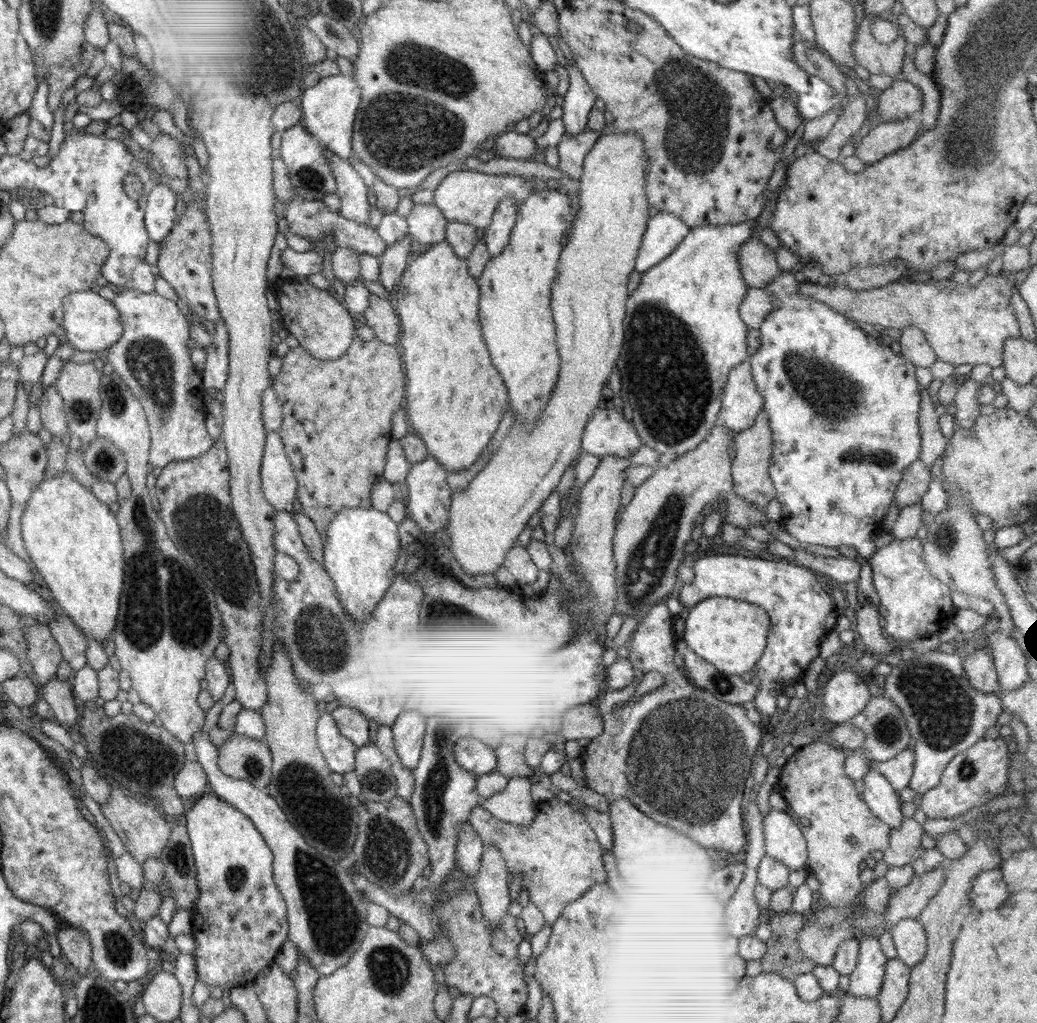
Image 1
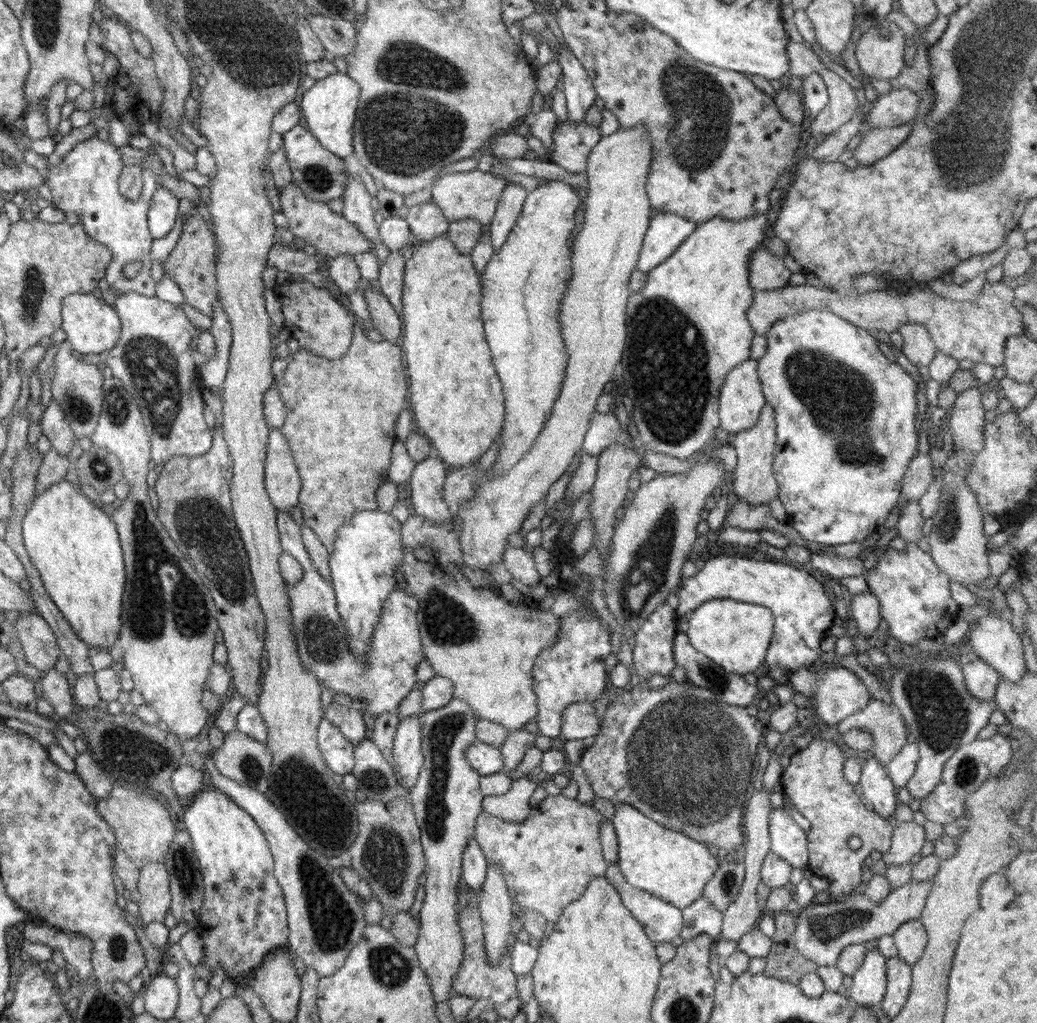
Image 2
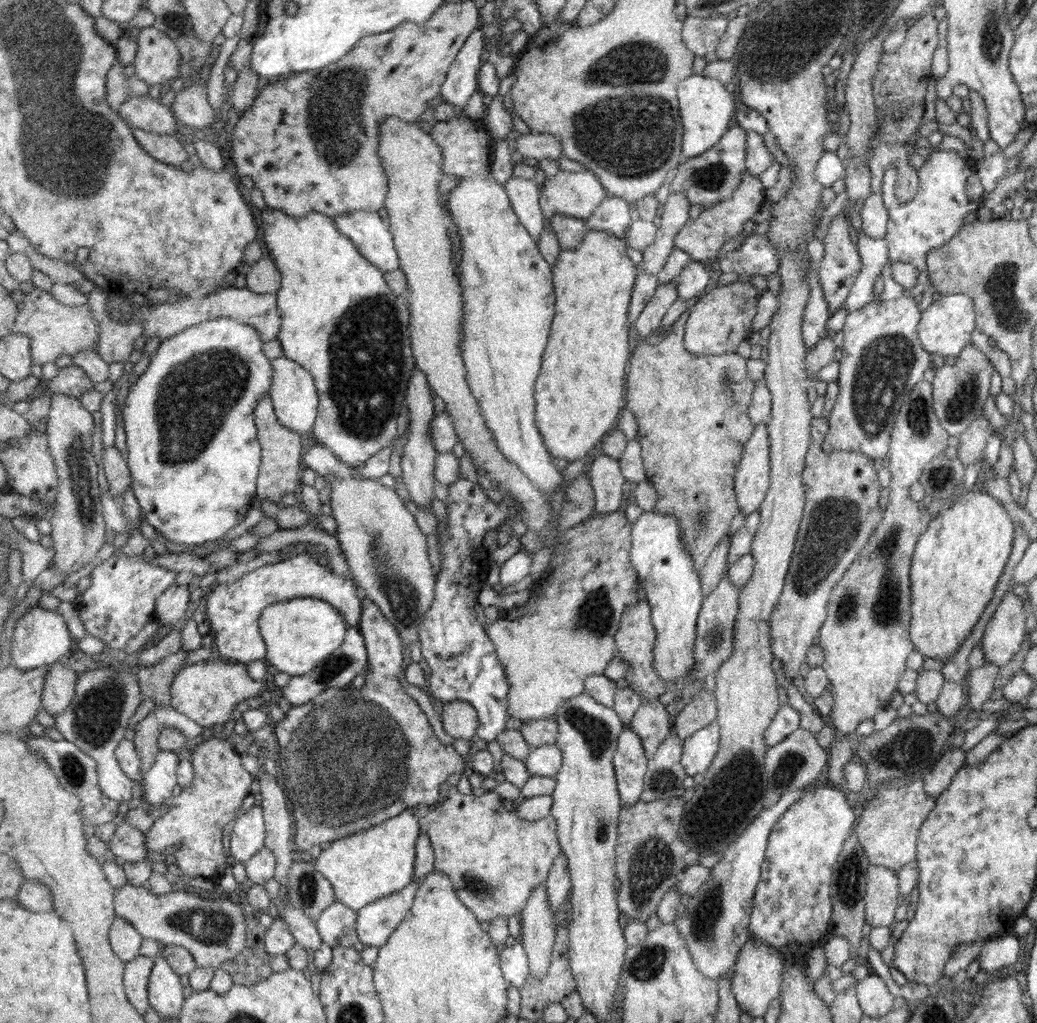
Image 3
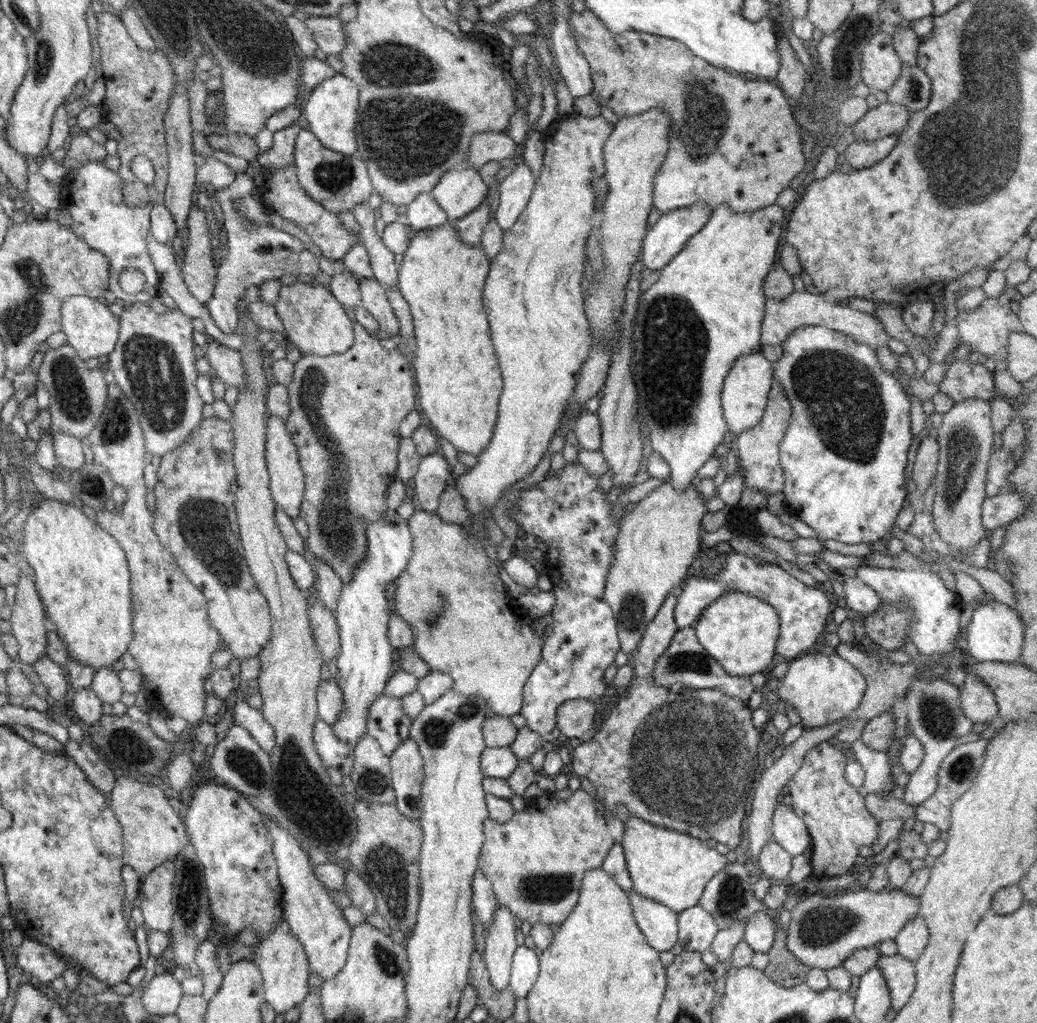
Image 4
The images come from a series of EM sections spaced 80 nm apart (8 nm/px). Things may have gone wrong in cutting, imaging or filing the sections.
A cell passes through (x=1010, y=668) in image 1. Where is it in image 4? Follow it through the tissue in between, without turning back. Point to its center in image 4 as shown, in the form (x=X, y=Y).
(x=996, y=634)

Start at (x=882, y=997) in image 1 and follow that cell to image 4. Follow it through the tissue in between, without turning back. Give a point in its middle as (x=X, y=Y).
(x=899, y=974)

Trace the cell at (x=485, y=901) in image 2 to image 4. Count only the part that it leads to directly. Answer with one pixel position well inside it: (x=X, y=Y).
(x=502, y=940)

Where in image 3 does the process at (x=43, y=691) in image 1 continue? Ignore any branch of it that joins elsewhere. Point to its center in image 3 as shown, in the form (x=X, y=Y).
(x=981, y=682)

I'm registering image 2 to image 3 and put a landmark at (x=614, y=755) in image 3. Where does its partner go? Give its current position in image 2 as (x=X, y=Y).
(x=422, y=755)

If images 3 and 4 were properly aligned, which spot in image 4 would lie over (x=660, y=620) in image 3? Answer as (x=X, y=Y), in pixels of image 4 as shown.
(x=376, y=620)

